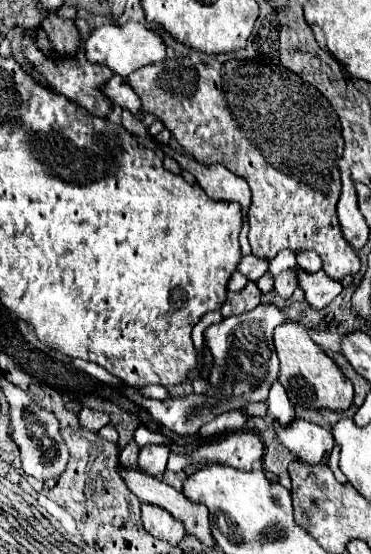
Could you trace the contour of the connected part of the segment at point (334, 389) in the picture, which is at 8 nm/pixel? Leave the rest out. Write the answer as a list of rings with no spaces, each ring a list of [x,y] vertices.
[[[298,322],[280,324],[274,330],[274,346],[280,358],[280,384],[286,388],[288,398],[294,406],[336,412],[344,412],[352,406],[352,382],[342,374],[338,364],[324,350],[320,350],[318,344],[312,342],[304,326],[300,326]]]

